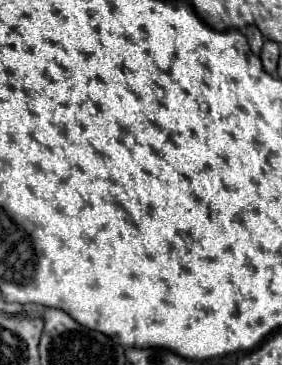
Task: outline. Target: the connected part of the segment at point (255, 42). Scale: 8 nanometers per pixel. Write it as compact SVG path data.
M247 26L247 28L243 30L243 34L247 36L251 50L253 50L255 54L259 54L261 48L263 48L263 36L261 36L261 32L257 30L257 26Z

